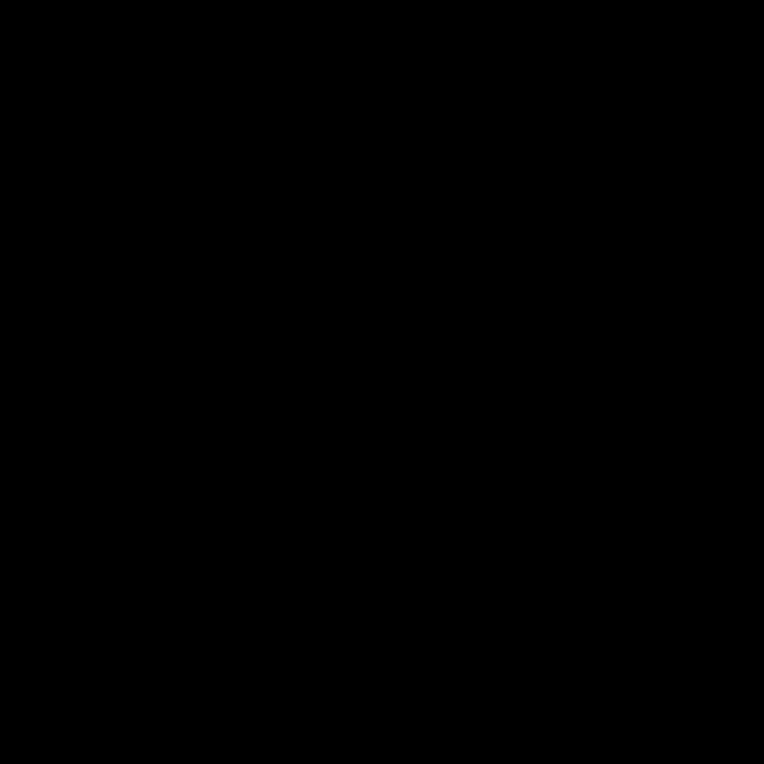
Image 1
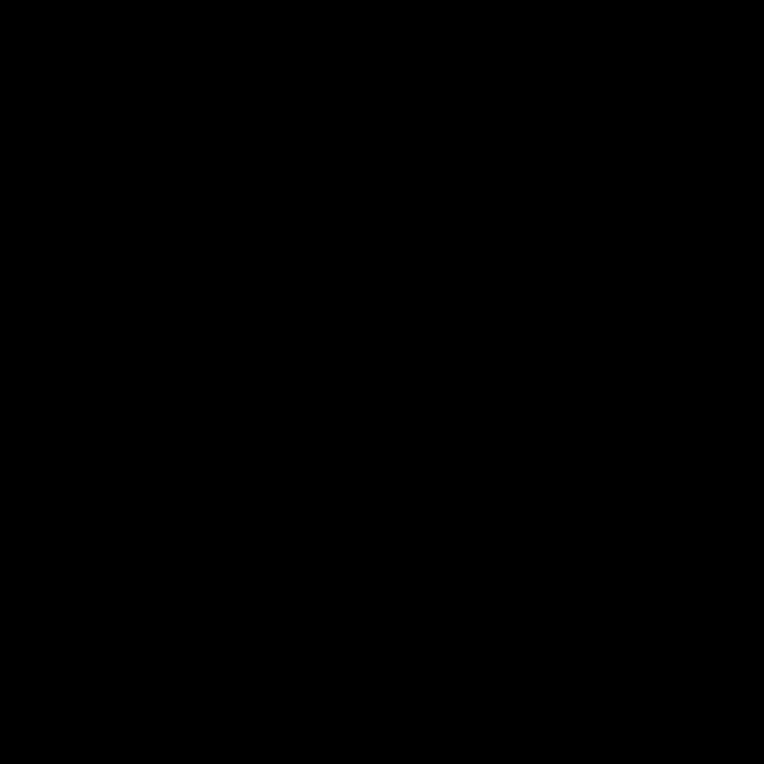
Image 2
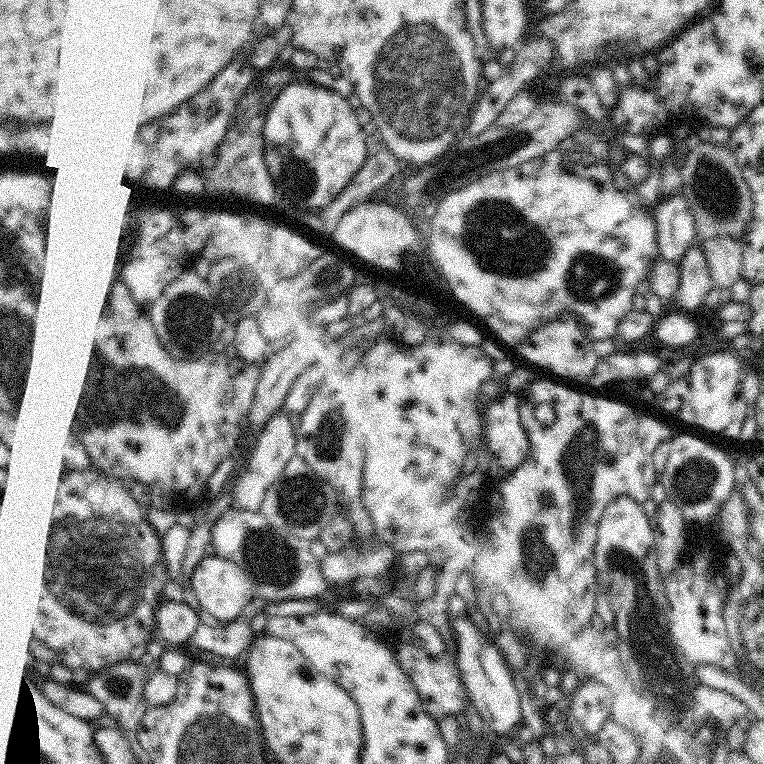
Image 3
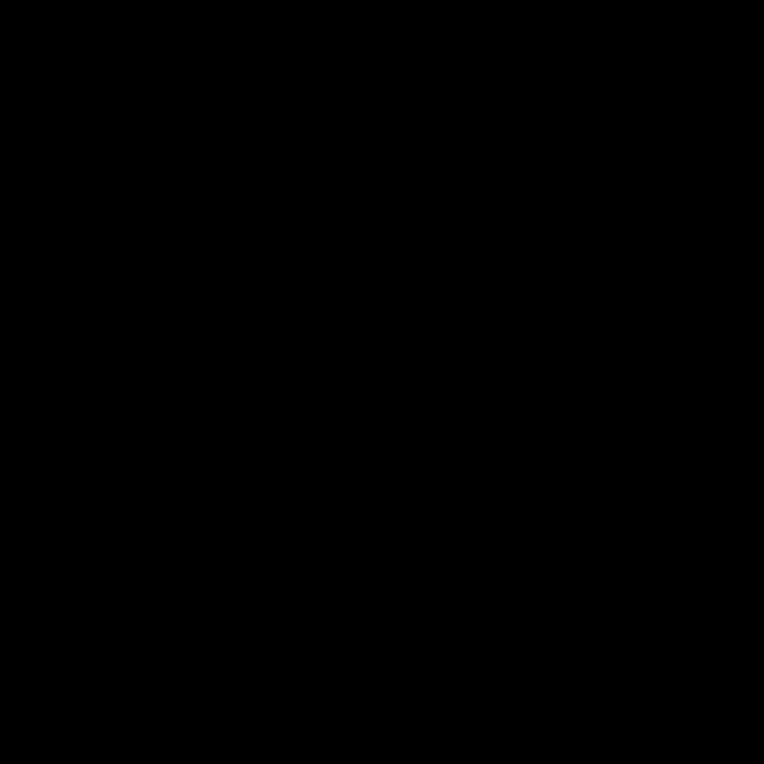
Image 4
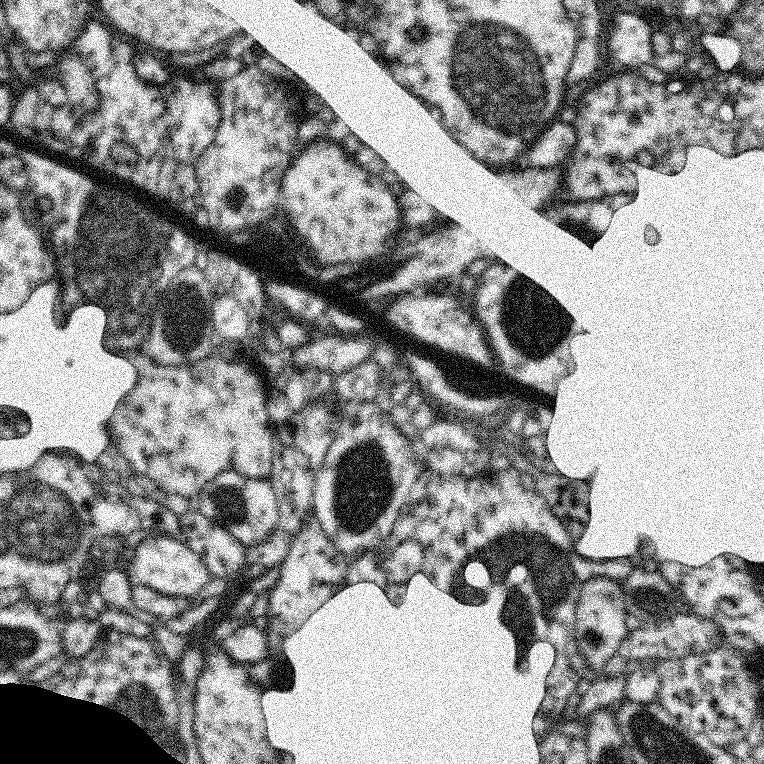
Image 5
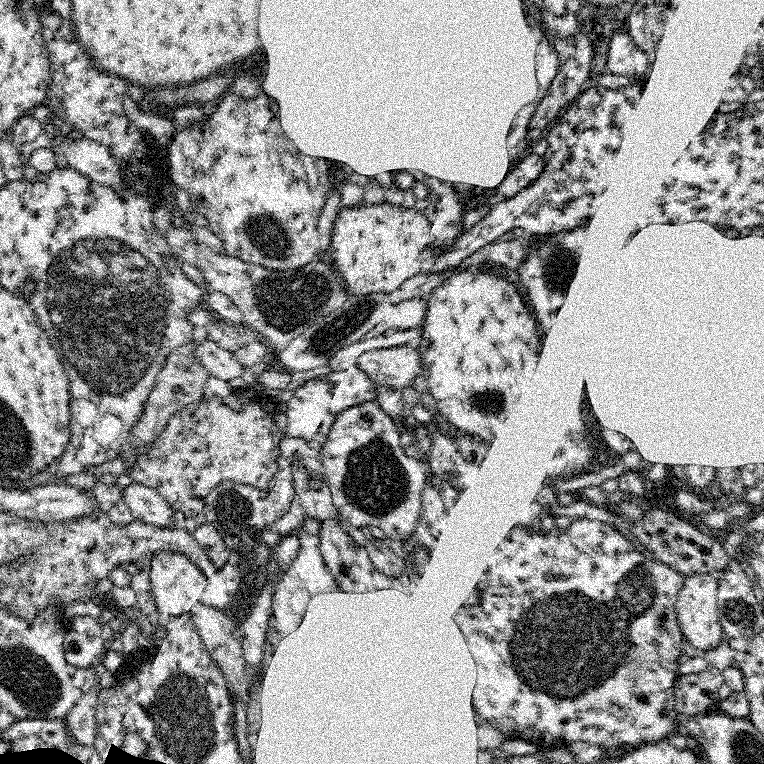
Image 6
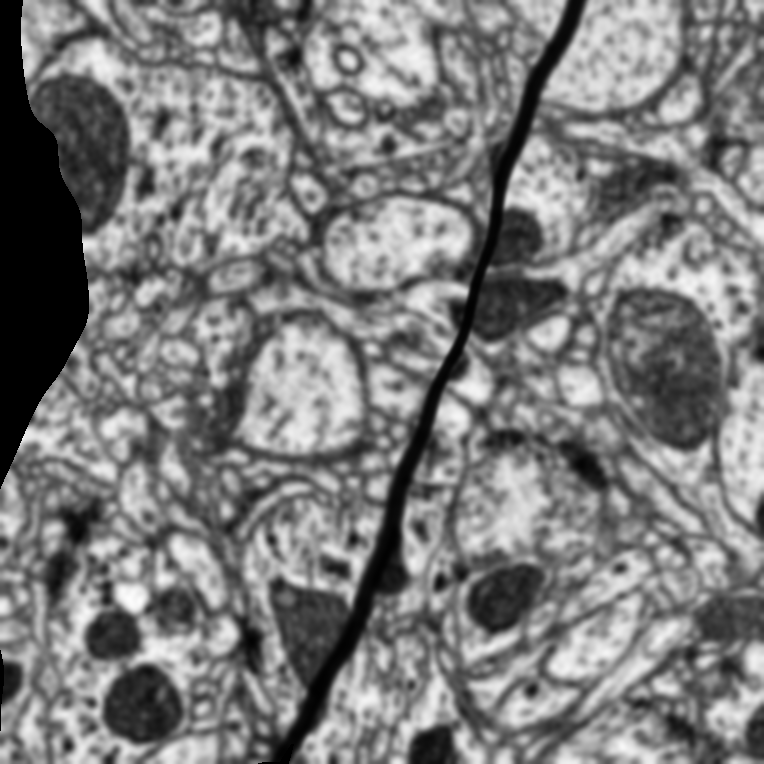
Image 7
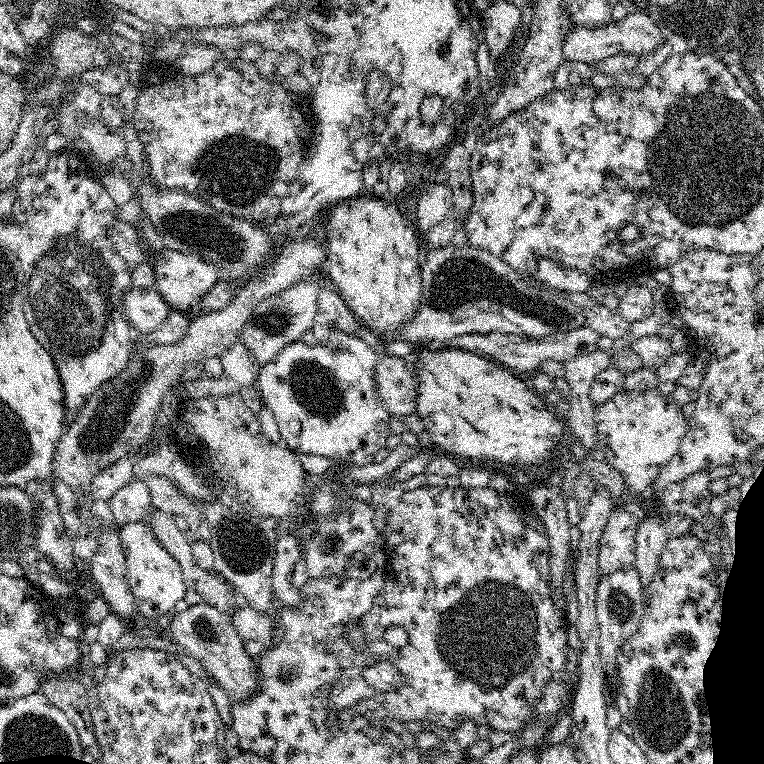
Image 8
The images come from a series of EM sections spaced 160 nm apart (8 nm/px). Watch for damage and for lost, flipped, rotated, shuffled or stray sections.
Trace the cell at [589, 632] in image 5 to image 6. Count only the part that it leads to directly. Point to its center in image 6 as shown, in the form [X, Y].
[698, 608]

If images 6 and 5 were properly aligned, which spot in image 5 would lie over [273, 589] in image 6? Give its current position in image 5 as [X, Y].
[246, 614]

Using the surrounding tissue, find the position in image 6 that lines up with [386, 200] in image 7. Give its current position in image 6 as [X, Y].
[421, 221]

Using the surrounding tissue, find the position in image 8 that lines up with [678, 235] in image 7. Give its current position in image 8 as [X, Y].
[61, 157]

